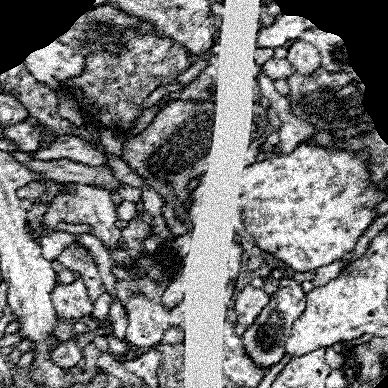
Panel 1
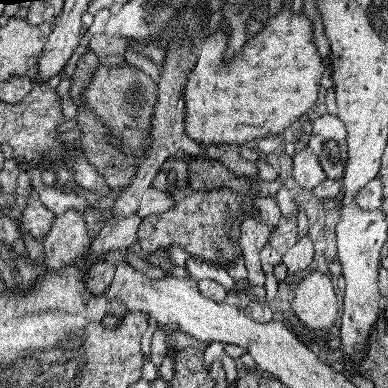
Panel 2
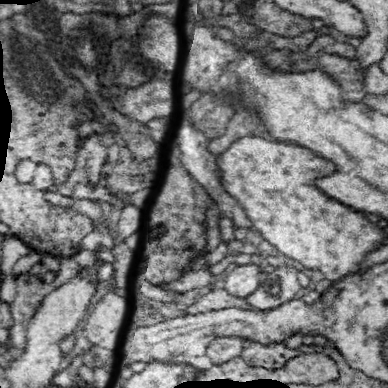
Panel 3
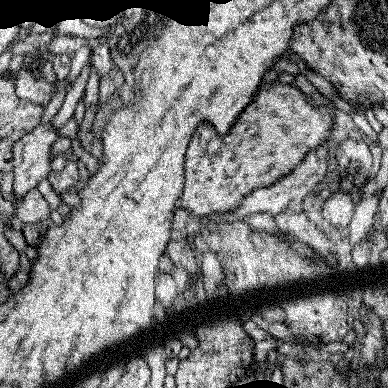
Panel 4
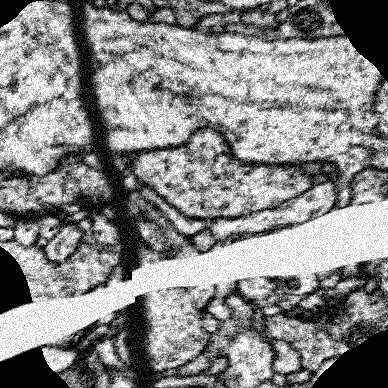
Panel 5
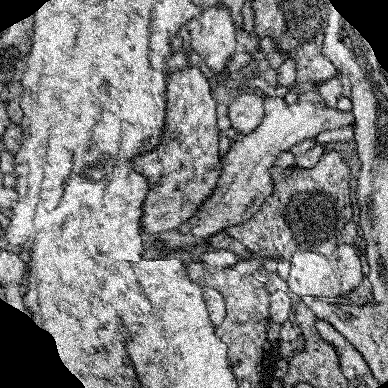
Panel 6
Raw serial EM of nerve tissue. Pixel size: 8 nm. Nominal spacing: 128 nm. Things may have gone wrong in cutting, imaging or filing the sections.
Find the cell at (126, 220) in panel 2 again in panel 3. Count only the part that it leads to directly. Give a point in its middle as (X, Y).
(193, 146)

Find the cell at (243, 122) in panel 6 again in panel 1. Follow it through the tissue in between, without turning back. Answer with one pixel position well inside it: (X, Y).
(248, 305)

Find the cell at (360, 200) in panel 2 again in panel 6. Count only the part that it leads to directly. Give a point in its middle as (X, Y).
(332, 90)

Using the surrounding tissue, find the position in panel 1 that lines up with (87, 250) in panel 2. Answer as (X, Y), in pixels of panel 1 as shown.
(46, 177)

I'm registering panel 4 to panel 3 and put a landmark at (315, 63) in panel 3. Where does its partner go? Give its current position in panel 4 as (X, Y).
(109, 152)

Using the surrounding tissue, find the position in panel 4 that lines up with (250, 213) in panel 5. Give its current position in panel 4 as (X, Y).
(297, 156)

